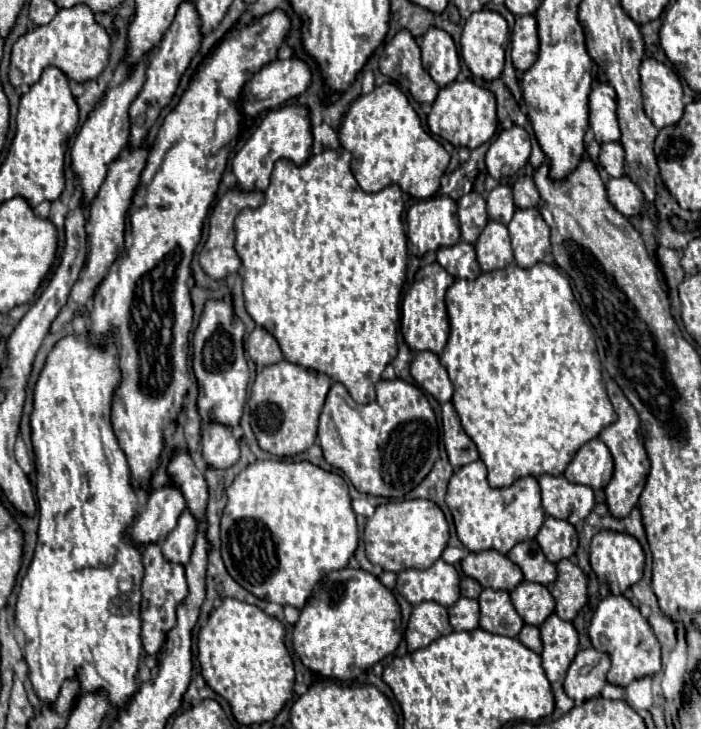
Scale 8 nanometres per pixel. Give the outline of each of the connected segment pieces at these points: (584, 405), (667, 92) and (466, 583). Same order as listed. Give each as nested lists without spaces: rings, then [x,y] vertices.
[[[536,263],[534,267],[518,267],[518,265],[508,265],[504,269],[496,269],[490,273],[482,273],[480,277],[476,277],[474,281],[466,281],[466,279],[456,279],[448,291],[446,291],[446,307],[448,307],[448,319],[450,319],[450,335],[448,335],[448,343],[440,355],[442,365],[448,369],[450,381],[454,385],[454,395],[452,395],[452,403],[460,415],[462,427],[468,433],[468,437],[476,443],[480,459],[486,463],[488,467],[488,481],[492,487],[508,487],[512,485],[516,479],[526,477],[526,475],[542,475],[542,473],[550,473],[550,475],[562,475],[564,469],[568,467],[568,463],[572,461],[572,457],[576,455],[576,451],[588,443],[590,439],[598,437],[600,431],[608,425],[612,425],[616,421],[616,413],[614,407],[606,395],[604,383],[602,383],[602,373],[600,373],[600,357],[596,351],[596,341],[594,335],[590,331],[590,327],[586,325],[580,305],[574,299],[570,281],[552,265],[546,263]]]
[[[650,57],[640,65],[640,79],[644,111],[652,119],[654,127],[662,129],[678,123],[684,113],[682,83],[678,73]]]
[[[464,577],[460,583],[460,589],[462,589],[462,597],[468,597],[468,599],[478,599],[478,595],[482,591],[480,583],[472,577]]]

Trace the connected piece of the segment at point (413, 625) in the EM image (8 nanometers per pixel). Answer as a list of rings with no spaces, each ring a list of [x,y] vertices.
[[[426,601],[414,607],[408,629],[406,629],[406,643],[408,651],[422,649],[430,645],[434,639],[452,633],[452,627],[448,623],[448,609],[440,603]]]

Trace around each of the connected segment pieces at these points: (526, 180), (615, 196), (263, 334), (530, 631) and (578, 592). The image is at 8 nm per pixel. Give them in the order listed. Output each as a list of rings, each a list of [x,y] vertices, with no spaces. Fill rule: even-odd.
[[[520,175],[518,181],[512,185],[512,189],[514,189],[514,203],[516,203],[516,207],[528,209],[528,207],[536,207],[538,205],[540,195],[538,195],[538,189],[536,189],[532,177]]]
[[[628,177],[610,179],[606,183],[608,199],[620,211],[624,217],[636,217],[642,213],[644,207],[644,193],[636,183],[632,183]]]
[[[256,325],[256,329],[250,333],[248,339],[248,355],[252,357],[252,361],[258,367],[266,367],[272,363],[278,363],[284,359],[278,341],[272,337],[272,333],[268,333],[264,327]]]
[[[524,625],[518,639],[528,647],[532,649],[534,653],[542,653],[542,639],[540,639],[540,629],[538,627],[532,627],[532,625]]]
[[[570,559],[556,563],[556,569],[558,577],[550,585],[550,593],[556,599],[556,615],[560,615],[564,621],[572,621],[586,603],[586,577]]]

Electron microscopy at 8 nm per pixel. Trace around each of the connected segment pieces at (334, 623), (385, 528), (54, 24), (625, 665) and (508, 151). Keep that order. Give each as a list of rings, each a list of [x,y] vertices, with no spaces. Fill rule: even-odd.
[[[344,567],[328,573],[316,587],[320,593],[308,599],[292,635],[292,647],[308,669],[330,679],[352,681],[398,647],[402,613],[394,593],[378,577],[364,569]]]
[[[430,499],[390,501],[376,507],[376,513],[368,519],[364,529],[366,557],[380,565],[384,571],[400,573],[404,569],[424,569],[440,559],[448,543],[448,521],[442,509]]]
[[[74,5],[70,9],[60,9],[58,15],[48,23],[24,33],[12,47],[10,61],[10,83],[14,87],[34,85],[40,79],[40,73],[48,65],[56,65],[66,73],[68,79],[86,83],[96,79],[110,59],[110,37],[106,29],[96,23],[94,13],[88,5]]]
[[[608,595],[598,603],[588,633],[592,647],[610,653],[612,657],[608,683],[626,687],[634,679],[648,677],[660,671],[660,643],[652,633],[648,621],[640,615],[638,607],[632,605],[632,601],[626,599],[624,595]]]
[[[514,125],[504,129],[490,145],[486,153],[486,167],[494,179],[514,175],[526,165],[530,157],[530,137],[526,129]]]

